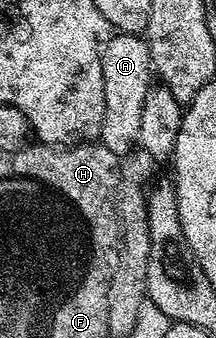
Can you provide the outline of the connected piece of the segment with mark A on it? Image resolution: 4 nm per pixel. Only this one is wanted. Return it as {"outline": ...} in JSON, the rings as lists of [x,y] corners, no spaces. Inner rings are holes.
{"outline":[[[131,32],[114,34],[103,50],[101,61],[105,113],[100,143],[117,157],[124,158],[138,147],[139,122],[143,122],[143,102],[147,102],[147,94],[155,80],[149,41]]]}

